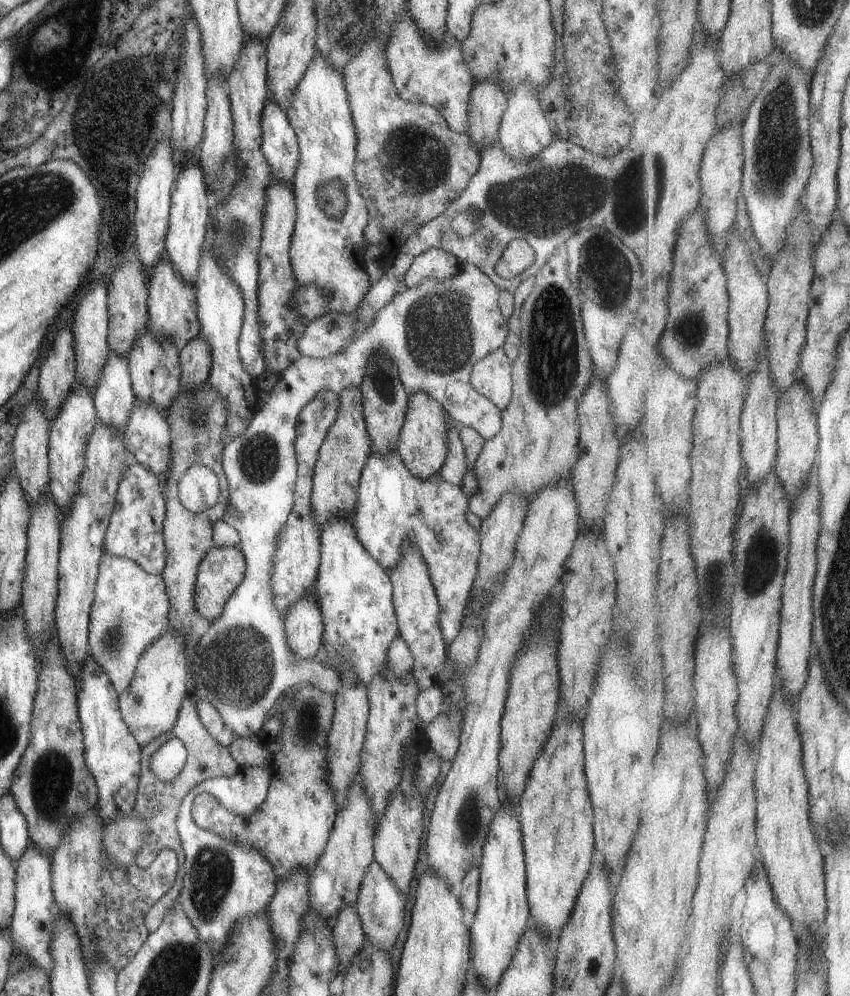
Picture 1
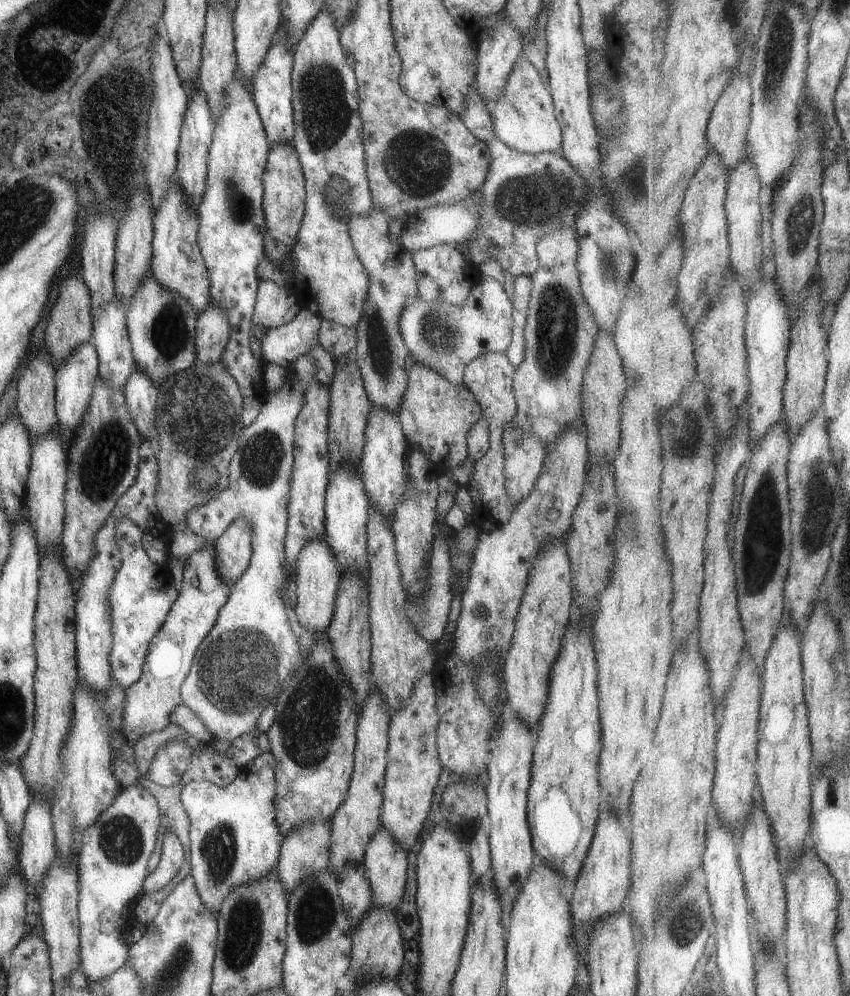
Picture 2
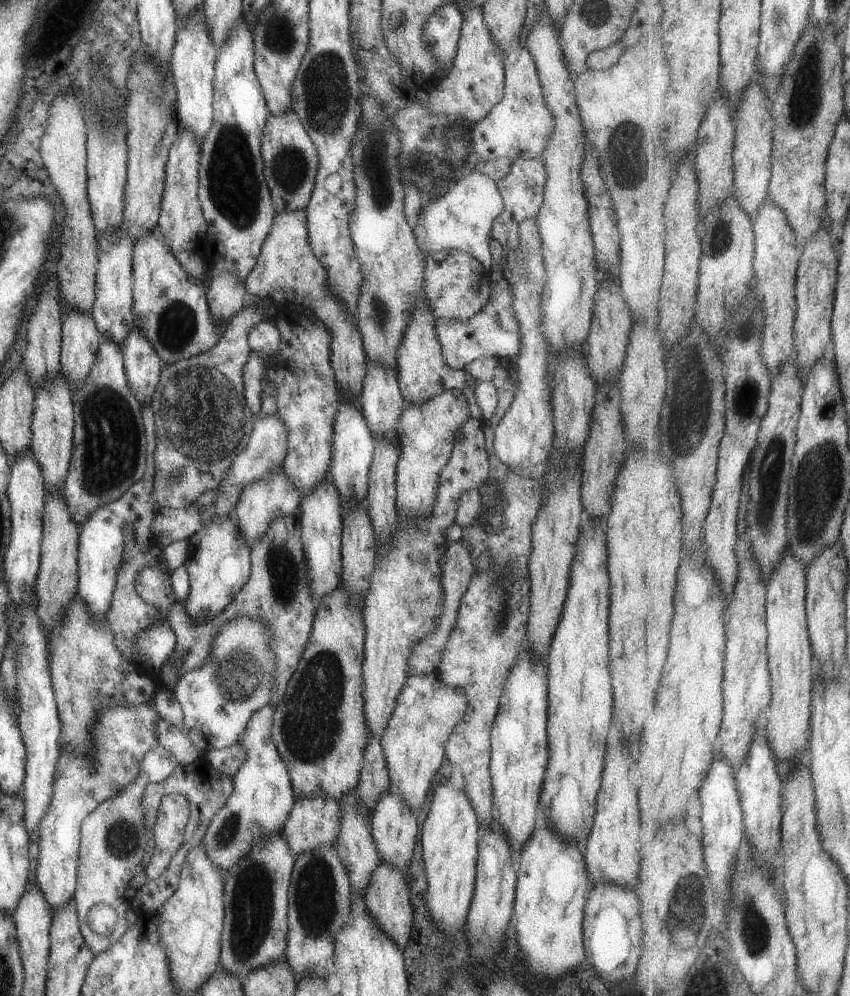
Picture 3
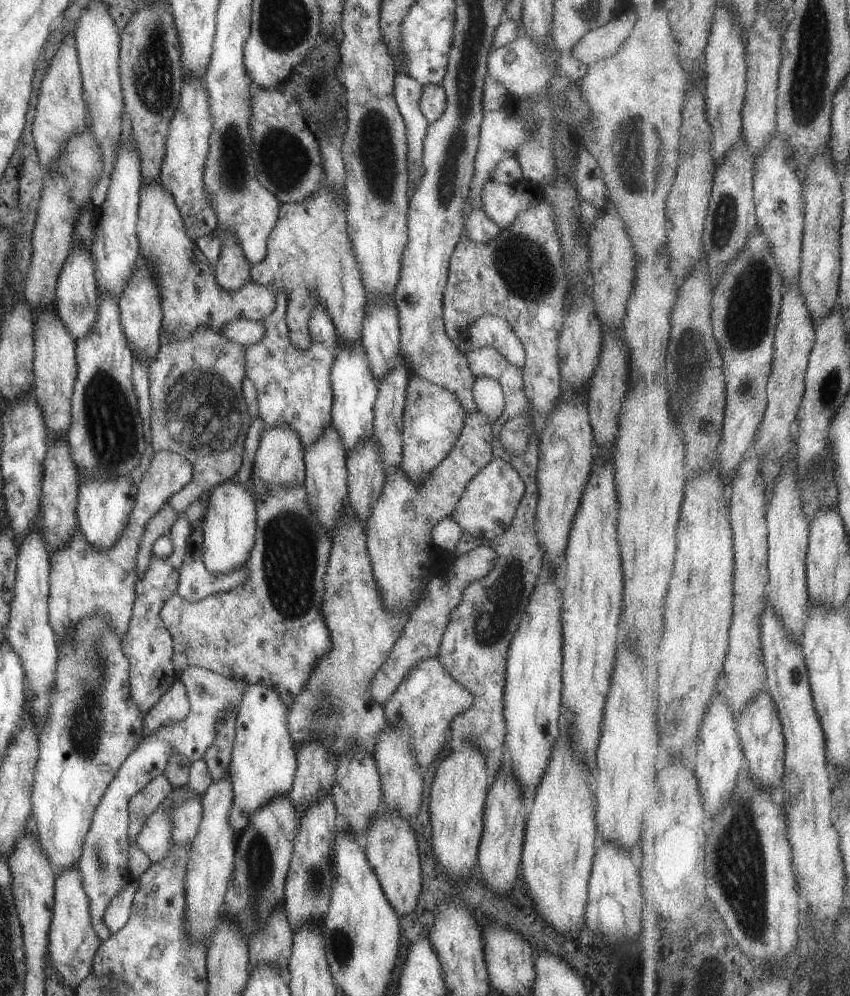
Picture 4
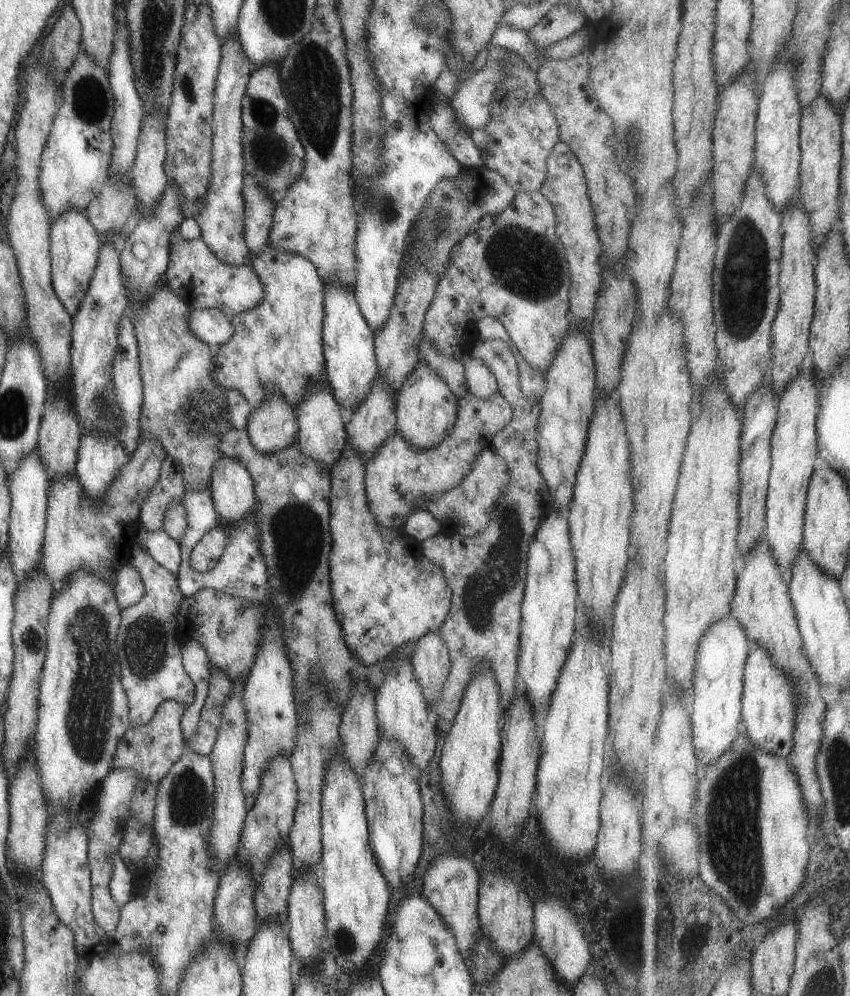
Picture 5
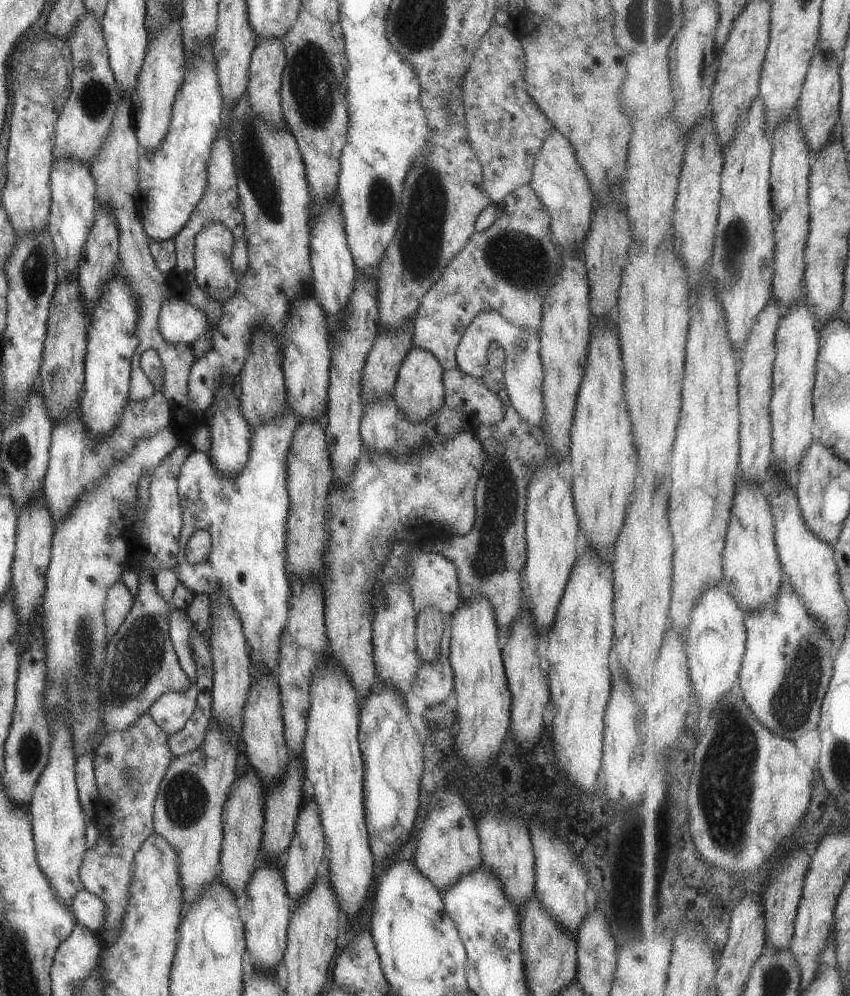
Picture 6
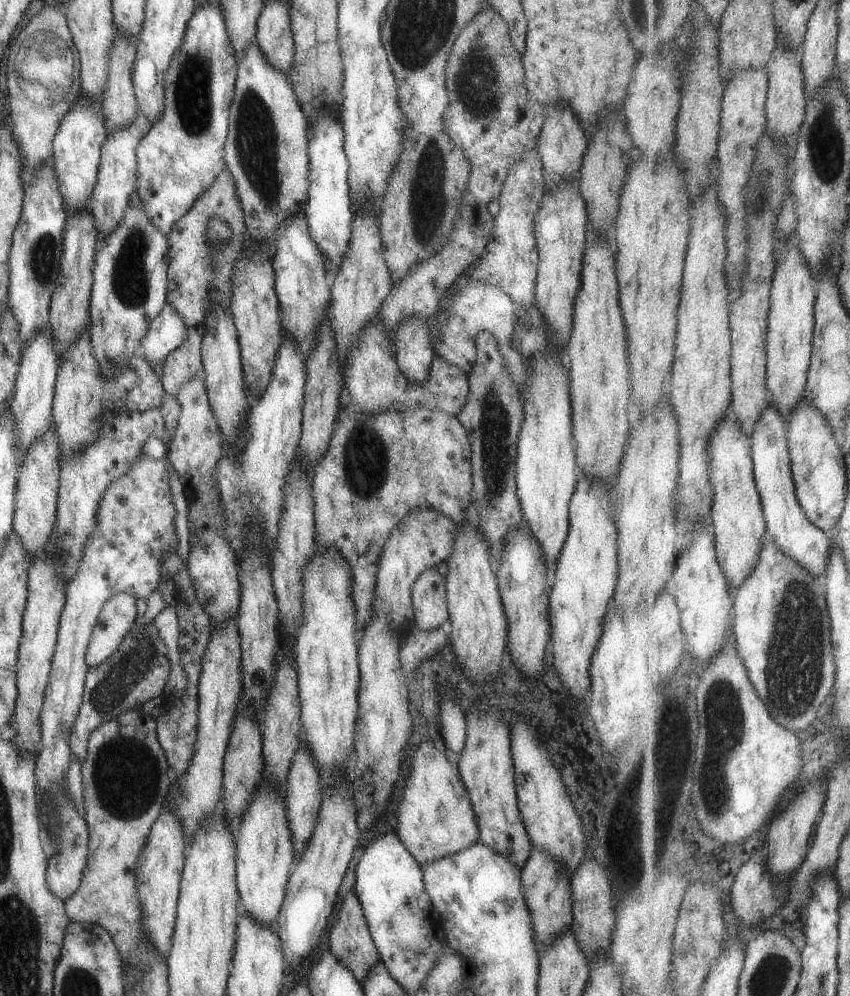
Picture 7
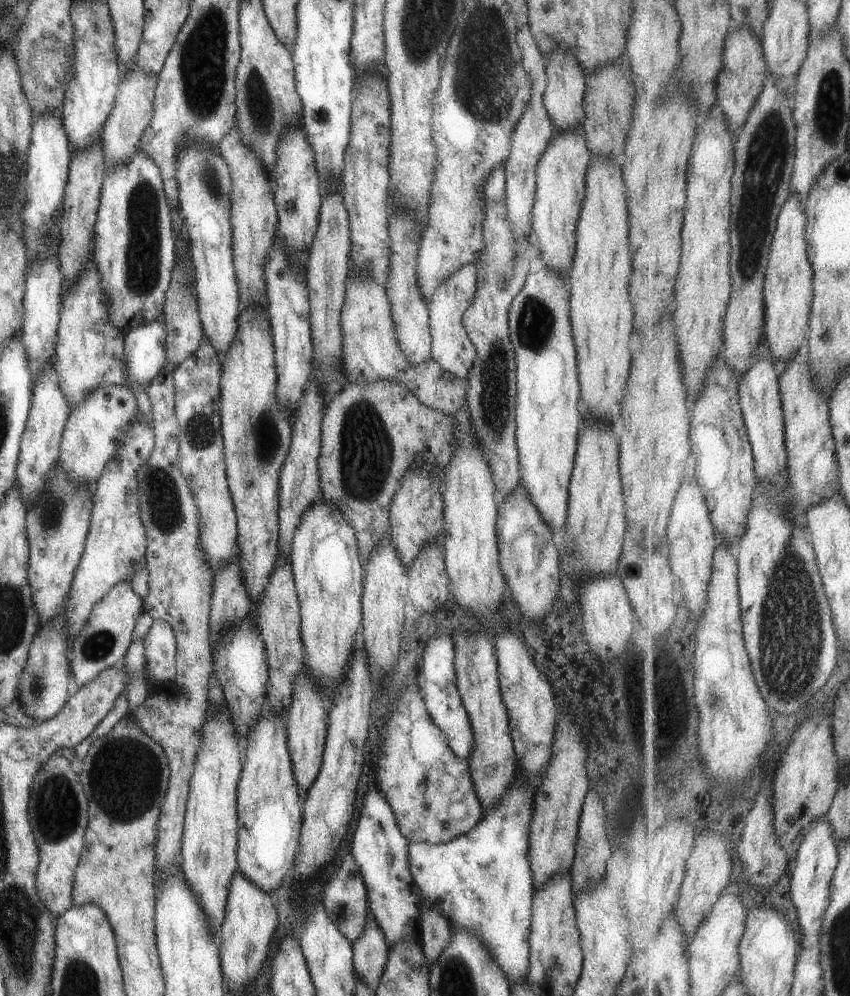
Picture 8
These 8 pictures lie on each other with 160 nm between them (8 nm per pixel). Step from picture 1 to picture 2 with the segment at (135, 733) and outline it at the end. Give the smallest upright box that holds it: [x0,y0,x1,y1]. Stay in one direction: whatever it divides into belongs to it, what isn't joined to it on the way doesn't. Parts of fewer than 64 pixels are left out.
[122,541,231,735]

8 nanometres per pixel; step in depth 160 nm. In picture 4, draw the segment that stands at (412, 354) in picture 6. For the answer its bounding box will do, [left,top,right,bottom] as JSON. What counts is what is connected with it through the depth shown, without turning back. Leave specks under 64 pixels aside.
[400,374,465,483]

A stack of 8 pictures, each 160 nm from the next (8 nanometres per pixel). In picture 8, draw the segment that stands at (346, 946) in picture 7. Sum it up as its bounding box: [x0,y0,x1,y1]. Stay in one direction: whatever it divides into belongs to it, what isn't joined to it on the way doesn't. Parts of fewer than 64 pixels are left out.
[322,854,370,945]

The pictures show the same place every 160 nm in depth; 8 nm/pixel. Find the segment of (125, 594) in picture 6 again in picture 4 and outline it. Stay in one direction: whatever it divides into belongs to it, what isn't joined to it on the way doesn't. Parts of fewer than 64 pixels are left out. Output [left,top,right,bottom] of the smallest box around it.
[136,502,179,576]

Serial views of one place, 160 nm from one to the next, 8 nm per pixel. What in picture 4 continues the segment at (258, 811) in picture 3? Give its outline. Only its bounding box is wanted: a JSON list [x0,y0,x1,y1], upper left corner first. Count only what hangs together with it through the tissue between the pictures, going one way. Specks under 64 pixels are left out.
[228,684,296,836]

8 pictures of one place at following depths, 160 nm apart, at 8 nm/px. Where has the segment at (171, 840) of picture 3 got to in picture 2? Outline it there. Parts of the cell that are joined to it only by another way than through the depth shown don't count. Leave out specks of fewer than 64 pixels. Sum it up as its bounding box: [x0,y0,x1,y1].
[139,827,183,894]

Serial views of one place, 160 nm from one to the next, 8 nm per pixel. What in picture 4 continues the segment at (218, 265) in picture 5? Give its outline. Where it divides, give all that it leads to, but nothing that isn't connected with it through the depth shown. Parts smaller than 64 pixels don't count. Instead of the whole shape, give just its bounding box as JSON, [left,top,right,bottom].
[138,178,276,344]

